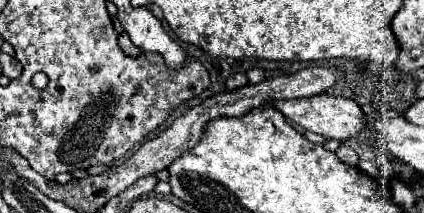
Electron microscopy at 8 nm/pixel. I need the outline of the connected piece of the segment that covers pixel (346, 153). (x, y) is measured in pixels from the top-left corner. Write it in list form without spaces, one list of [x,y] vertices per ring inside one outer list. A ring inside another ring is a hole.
[[[341,144],[335,154],[337,154],[337,158],[339,158],[341,162],[345,162],[345,164],[349,164],[349,166],[357,166],[357,162],[359,162],[357,152],[355,152],[353,148],[349,148],[349,146],[343,146],[343,144]]]

